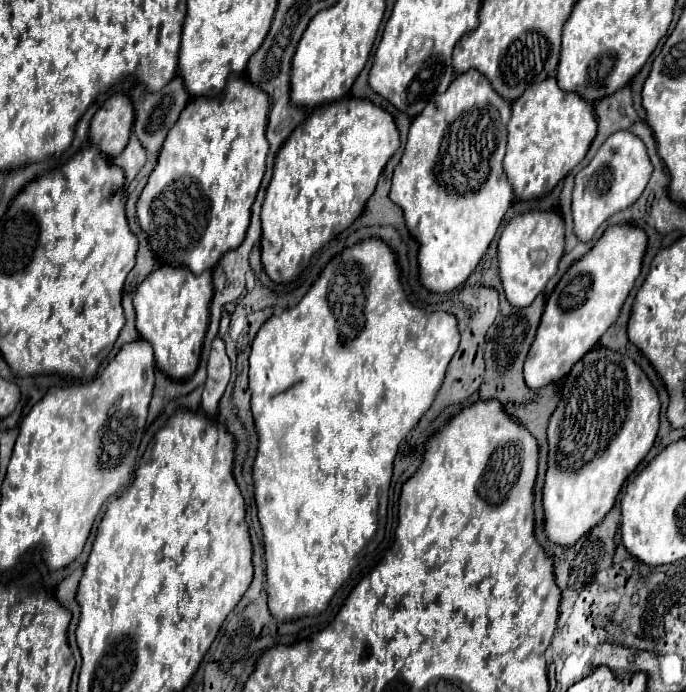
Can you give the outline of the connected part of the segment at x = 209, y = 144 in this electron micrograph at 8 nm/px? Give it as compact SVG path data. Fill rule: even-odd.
M239 74L227 78L227 86L219 98L201 96L185 106L173 130L169 130L157 166L137 202L139 224L149 236L149 246L159 264L183 264L193 274L201 274L203 270L211 270L225 252L241 246L249 226L251 204L265 174L265 156L269 150L265 138L267 118L269 96Z

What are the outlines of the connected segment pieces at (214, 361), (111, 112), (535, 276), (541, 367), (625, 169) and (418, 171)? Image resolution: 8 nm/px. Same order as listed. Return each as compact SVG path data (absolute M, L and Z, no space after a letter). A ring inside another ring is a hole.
M217 336L211 346L209 364L207 364L207 382L205 382L203 396L201 396L201 410L205 414L209 416L217 414L219 400L229 384L229 378L231 378L231 364L225 352L225 342Z
M119 92L111 96L99 112L91 120L91 142L99 146L99 150L115 158L119 156L129 140L133 126L133 102L129 102L129 96Z
M531 210L509 220L499 236L499 270L507 300L515 308L529 306L543 292L565 252L565 222L559 210ZM533 252L545 252L545 260L533 260Z
M633 224L609 226L595 246L563 274L547 298L537 338L525 362L525 384L529 388L539 390L565 378L573 364L593 350L599 338L615 324L621 306L641 272L645 250L647 234L641 228Z
M621 130L611 134L605 144L599 148L595 158L577 174L575 190L573 190L573 224L575 234L581 242L589 242L595 230L615 212L629 208L645 190L649 178L653 174L653 166L649 162L645 144L631 132Z
M477 70L459 74L437 102L429 102L429 106L413 118L403 158L393 172L389 198L403 208L405 224L419 242L419 278L431 292L451 292L469 278L513 202L513 186L509 186L501 162L505 152L503 134L509 118L511 104L505 102Z

